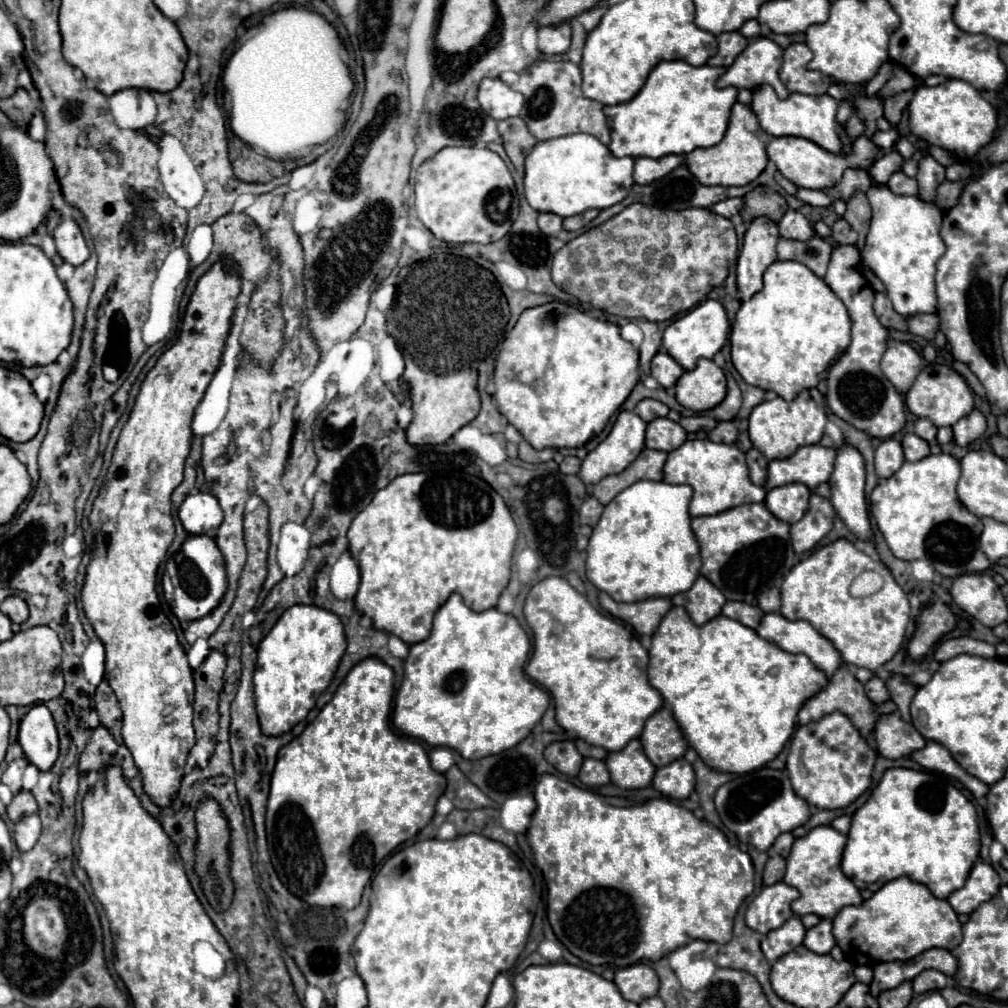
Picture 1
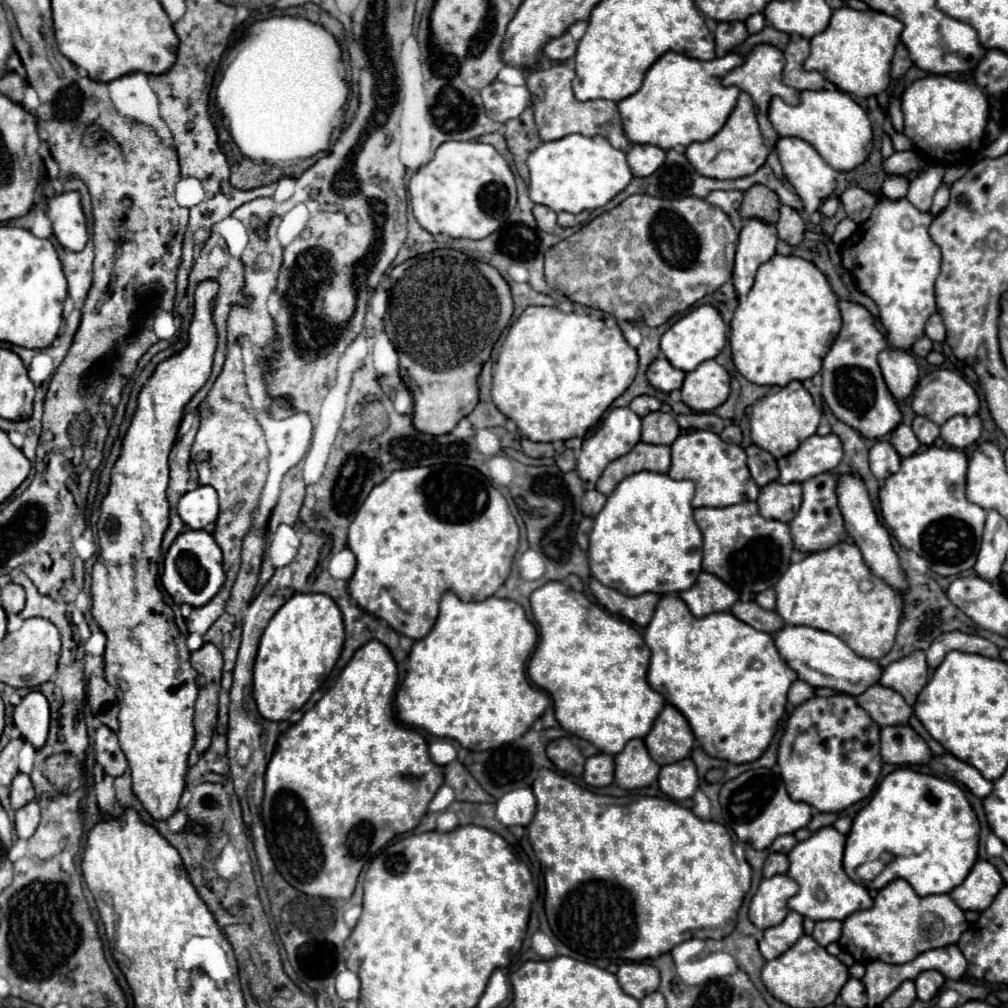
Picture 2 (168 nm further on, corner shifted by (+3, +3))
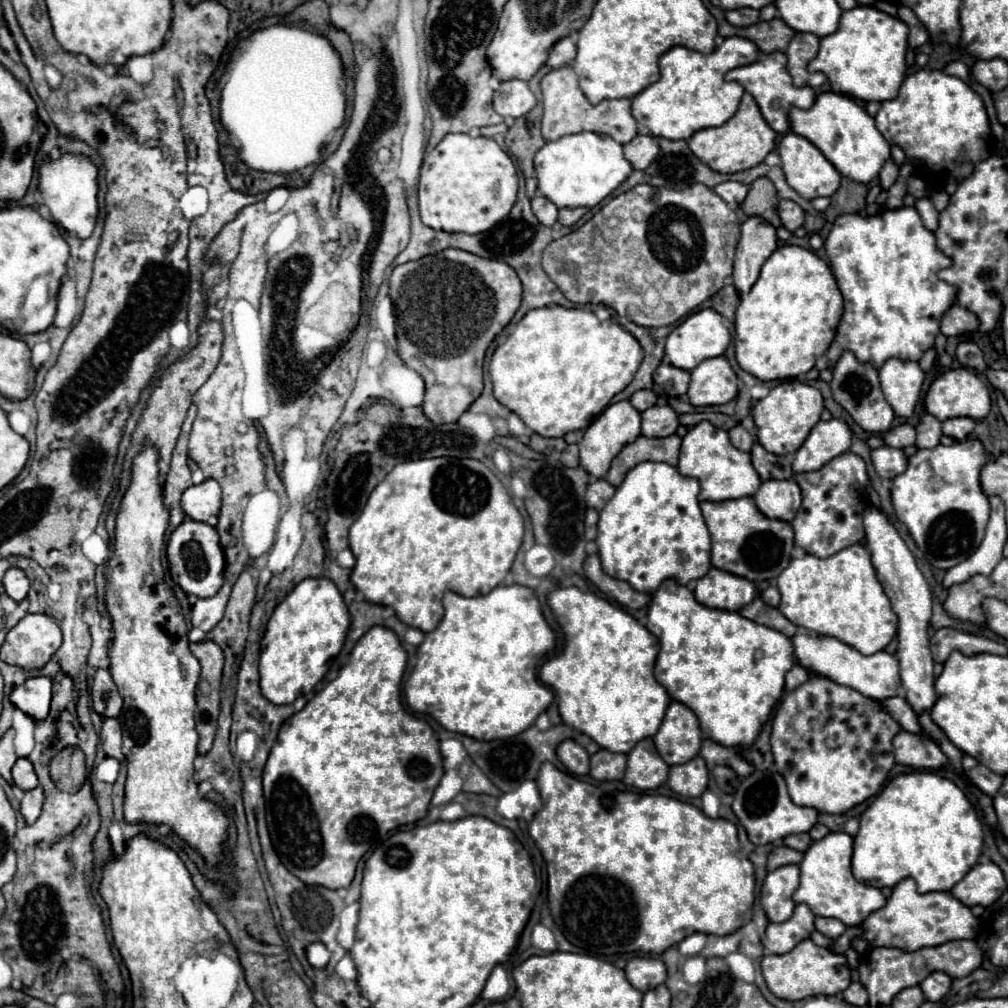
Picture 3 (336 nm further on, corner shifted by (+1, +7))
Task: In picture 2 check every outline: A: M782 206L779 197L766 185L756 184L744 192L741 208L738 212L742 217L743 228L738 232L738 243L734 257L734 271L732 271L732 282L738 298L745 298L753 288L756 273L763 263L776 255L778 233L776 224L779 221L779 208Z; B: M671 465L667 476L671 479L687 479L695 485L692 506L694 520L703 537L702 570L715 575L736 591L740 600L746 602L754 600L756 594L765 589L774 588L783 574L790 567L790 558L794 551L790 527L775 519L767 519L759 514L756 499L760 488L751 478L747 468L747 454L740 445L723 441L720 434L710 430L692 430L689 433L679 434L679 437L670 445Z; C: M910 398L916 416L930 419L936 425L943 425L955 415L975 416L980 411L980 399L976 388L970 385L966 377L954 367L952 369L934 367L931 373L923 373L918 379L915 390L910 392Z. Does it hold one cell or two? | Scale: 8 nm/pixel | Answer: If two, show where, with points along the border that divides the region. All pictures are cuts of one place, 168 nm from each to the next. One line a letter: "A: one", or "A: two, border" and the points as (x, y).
A: two, border (744, 220), (756, 217), (775, 224)
B: two, border (755, 501), (744, 500), (728, 506), (701, 506), (694, 509)
C: one

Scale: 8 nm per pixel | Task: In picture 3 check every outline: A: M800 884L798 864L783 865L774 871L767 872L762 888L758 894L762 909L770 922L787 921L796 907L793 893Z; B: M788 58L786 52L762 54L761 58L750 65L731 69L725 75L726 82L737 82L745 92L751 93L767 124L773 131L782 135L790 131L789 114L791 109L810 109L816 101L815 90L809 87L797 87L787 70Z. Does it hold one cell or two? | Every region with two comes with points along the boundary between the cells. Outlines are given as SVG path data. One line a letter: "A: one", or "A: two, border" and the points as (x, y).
A: one
B: one

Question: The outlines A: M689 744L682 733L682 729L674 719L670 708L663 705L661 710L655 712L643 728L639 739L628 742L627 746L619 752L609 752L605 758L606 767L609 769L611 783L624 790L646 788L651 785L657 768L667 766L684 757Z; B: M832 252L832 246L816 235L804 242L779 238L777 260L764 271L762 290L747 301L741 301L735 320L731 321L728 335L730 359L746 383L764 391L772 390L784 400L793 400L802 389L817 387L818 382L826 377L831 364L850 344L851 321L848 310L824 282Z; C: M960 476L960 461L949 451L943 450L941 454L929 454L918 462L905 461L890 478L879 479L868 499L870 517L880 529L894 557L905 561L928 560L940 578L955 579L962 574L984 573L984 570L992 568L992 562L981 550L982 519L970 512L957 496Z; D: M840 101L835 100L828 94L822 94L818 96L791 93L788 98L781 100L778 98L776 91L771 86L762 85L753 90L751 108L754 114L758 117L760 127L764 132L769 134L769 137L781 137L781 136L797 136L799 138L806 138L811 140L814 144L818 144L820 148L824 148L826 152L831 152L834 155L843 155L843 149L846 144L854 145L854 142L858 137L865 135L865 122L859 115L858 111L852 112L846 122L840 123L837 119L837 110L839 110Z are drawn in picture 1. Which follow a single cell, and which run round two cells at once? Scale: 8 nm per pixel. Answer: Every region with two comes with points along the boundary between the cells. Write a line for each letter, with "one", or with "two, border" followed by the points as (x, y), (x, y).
A: two, border (639, 739), (642, 751), (649, 761), (657, 767)
B: two, border (777, 259), (795, 260), (803, 263), (823, 279)
C: one
D: one

